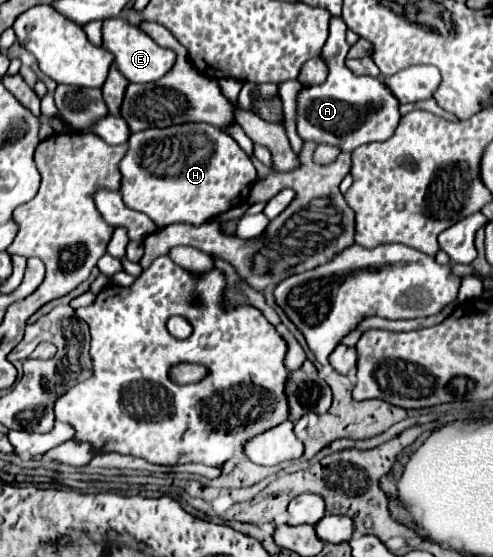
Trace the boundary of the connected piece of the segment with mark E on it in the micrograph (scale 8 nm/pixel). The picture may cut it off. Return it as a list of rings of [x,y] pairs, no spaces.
[[[105,20],[103,22],[103,48],[115,56],[119,72],[133,84],[147,84],[163,78],[175,66],[175,52],[157,46],[141,28],[127,24],[127,20]]]

